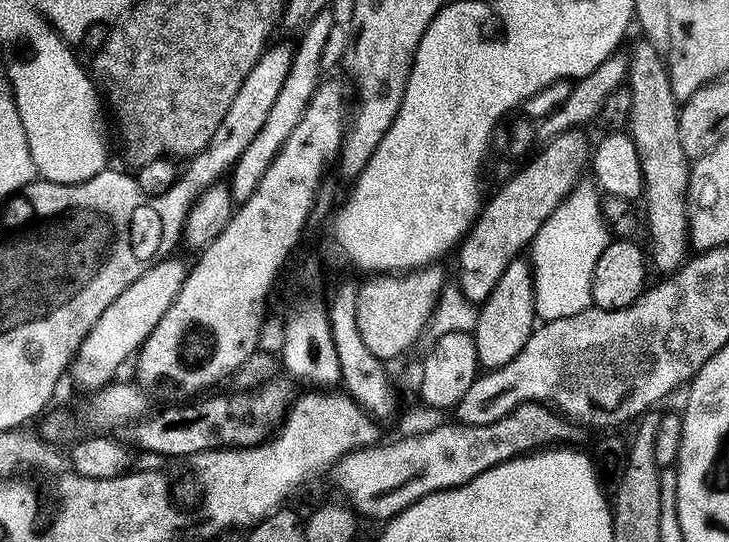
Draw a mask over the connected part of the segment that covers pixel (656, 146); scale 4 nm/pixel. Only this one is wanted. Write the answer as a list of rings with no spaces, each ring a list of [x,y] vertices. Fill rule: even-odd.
[[[643,38],[637,40],[632,52],[630,51],[626,77],[626,87],[633,96],[632,110],[626,128],[638,150],[638,158],[642,162],[642,174],[644,175],[642,198],[644,202],[648,202],[646,210],[644,209],[646,232],[648,228],[646,256],[653,269],[656,267],[660,274],[671,274],[678,271],[690,256],[688,243],[688,170],[690,159],[682,150],[678,138],[680,109],[674,90],[670,90],[670,74],[665,57],[654,46],[648,44],[647,40]]]

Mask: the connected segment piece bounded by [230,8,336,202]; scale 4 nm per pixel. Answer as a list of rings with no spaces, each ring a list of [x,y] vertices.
[[[328,8],[320,11],[317,17],[303,29],[300,46],[295,47],[292,56],[290,74],[286,74],[286,82],[282,82],[282,91],[278,93],[278,98],[274,98],[274,106],[270,106],[270,114],[266,114],[266,123],[262,125],[262,130],[258,130],[254,142],[250,142],[250,146],[242,152],[242,158],[238,158],[238,162],[232,168],[230,187],[233,201],[243,202],[246,198],[250,198],[250,194],[254,194],[258,182],[262,182],[262,174],[270,170],[270,164],[274,162],[284,143],[290,138],[298,122],[302,122],[302,114],[306,114],[310,98],[322,82],[322,50],[329,40],[330,30],[336,27],[332,12]]]

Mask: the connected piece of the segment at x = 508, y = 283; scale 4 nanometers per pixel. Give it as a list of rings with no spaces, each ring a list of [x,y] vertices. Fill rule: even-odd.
[[[524,258],[512,262],[498,280],[490,298],[479,307],[477,324],[472,333],[474,348],[480,356],[516,356],[536,325],[536,302],[533,294],[531,263]]]

